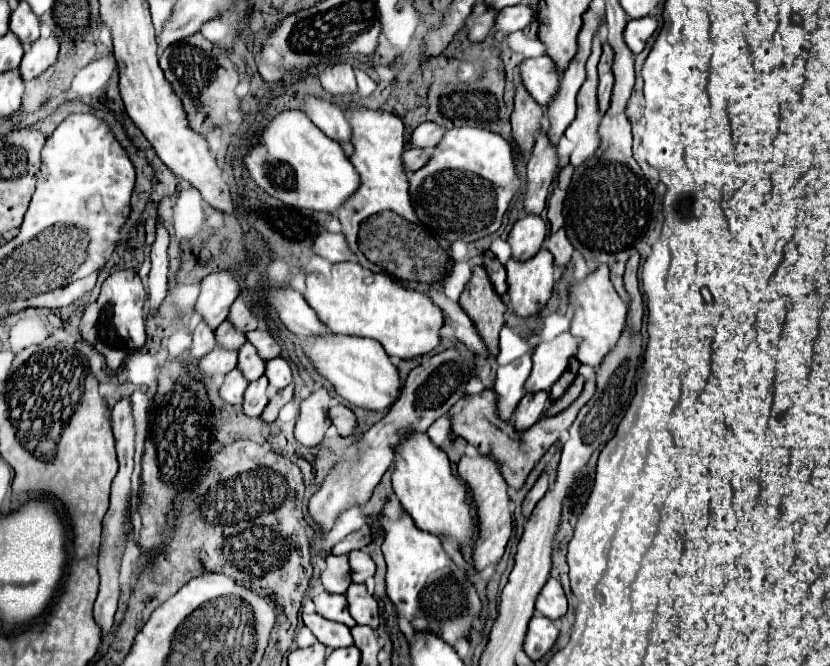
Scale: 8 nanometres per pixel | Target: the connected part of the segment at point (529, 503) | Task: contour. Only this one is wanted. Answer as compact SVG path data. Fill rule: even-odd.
M544 473L544 475L540 475L540 479L536 481L536 485L528 491L528 495L526 495L524 503L522 503L522 515L524 515L526 519L530 517L532 509L536 507L536 503L546 495L546 491L548 491L548 475Z

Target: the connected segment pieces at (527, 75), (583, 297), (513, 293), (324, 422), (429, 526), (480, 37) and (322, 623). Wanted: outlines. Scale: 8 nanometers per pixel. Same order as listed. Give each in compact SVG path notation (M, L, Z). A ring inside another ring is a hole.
M548 55L530 57L520 63L520 77L526 91L546 107L560 85L560 73Z
M600 265L596 271L592 271L582 281L574 281L568 289L568 295L574 295L574 299L576 299L570 333L574 337L582 339L580 347L576 351L576 359L584 365L598 367L602 363L602 359L608 355L608 351L618 343L620 333L626 323L628 307L616 293L616 289L608 277L608 267L604 267L604 265Z
M548 238L542 244L542 251L520 263L510 259L506 263L508 297L518 317L532 317L544 309L554 287L554 259L548 251Z
M324 387L316 389L308 399L304 399L300 403L300 415L296 421L294 437L302 445L306 445L306 447L320 445L326 429L330 427L330 419L328 419L330 403L332 403L332 397L328 395L328 391Z
M426 433L412 435L408 443L400 443L392 471L392 487L402 507L410 513L420 529L434 535L452 535L458 543L474 541L474 507L468 497L466 485L452 475L446 453L438 449Z
M478 1L472 9L472 17L474 17L474 25L468 29L468 39L470 41L484 41L488 31L494 27L494 19L496 19L496 11L492 11L490 7L486 7L482 1Z
M304 613L302 619L304 619L304 625L316 635L316 639L320 643L324 643L326 647L338 649L338 647L350 647L350 645L354 645L350 629L346 625L328 621L328 619L320 617L318 613Z

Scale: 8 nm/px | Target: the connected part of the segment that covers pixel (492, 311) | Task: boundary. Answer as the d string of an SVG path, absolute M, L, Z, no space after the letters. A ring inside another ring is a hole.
M482 265L474 267L472 279L460 295L460 307L464 307L466 315L476 323L476 331L484 335L488 351L492 351L492 355L498 355L498 333L504 327L506 305L494 291Z

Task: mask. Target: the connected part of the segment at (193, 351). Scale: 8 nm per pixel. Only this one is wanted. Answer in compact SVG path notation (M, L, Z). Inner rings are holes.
M200 323L194 333L192 333L192 347L190 347L190 357L194 361L198 361L200 357L208 355L212 349L216 347L216 339L214 339L214 331L206 325Z

